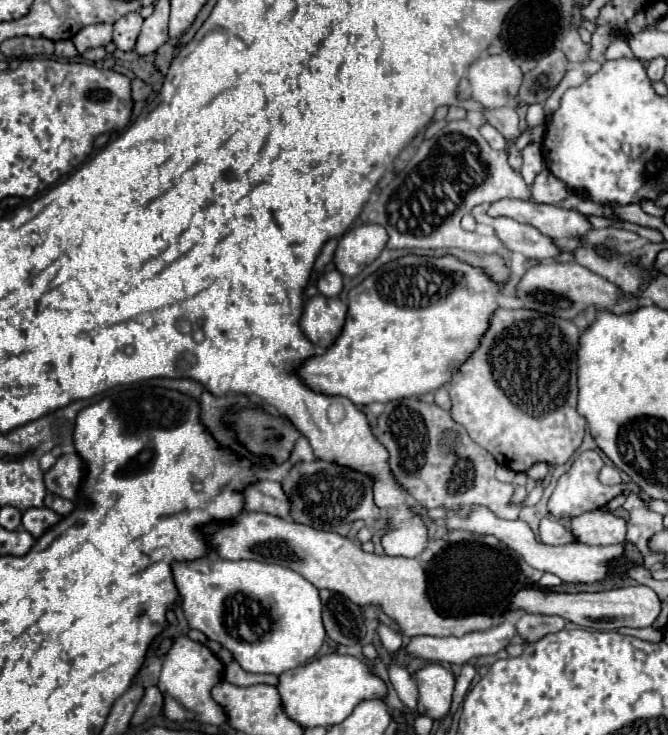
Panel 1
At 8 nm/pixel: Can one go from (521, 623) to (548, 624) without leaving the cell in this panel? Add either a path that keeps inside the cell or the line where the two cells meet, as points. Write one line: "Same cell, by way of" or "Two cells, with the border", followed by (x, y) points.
Same cell, by way of (529, 633)

